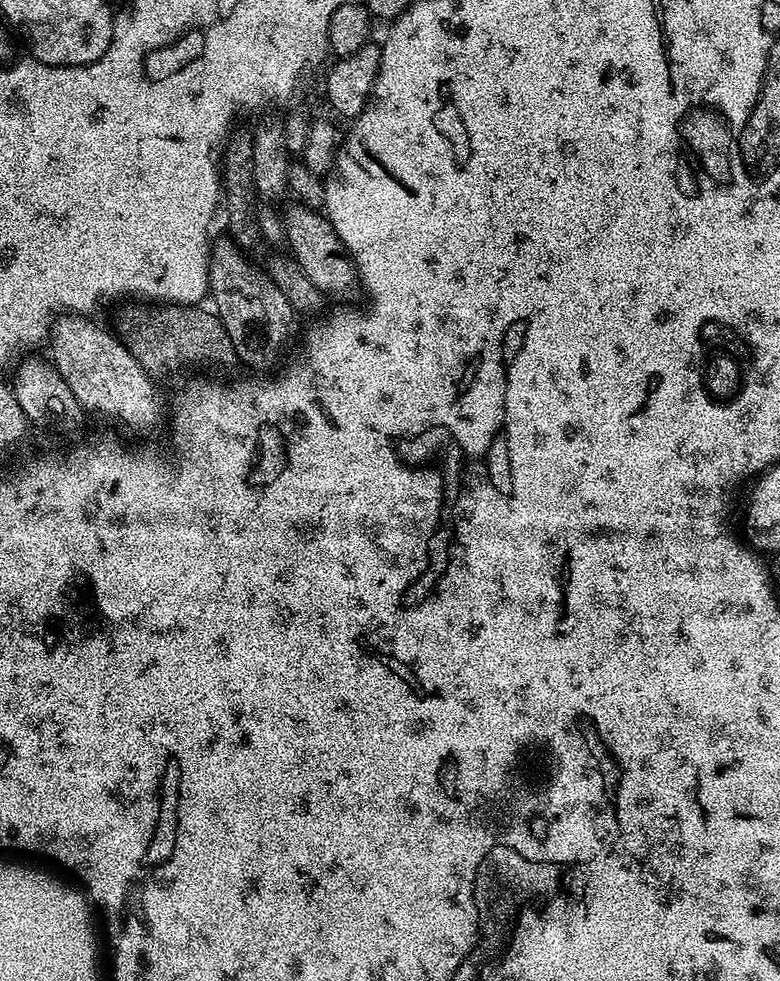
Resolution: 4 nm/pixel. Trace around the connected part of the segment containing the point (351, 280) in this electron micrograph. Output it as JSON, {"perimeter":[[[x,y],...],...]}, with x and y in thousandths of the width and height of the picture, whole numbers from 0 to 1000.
{"perimeter":[[[381,206],[372,208],[364,216],[364,241],[369,244],[368,256],[373,264],[378,265],[387,279],[410,297],[413,303],[436,306],[431,308],[451,308],[446,306],[454,305],[456,298],[459,302],[456,270],[442,257],[441,249],[431,242],[426,229],[401,213],[390,212]]]}

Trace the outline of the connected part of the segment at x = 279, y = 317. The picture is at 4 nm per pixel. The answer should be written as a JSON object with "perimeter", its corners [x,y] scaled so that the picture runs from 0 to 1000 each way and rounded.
{"perimeter":[[[296,243],[273,244],[267,259],[267,296],[277,309],[274,319],[294,341],[301,366],[328,379],[344,379],[379,343],[382,319],[364,297],[331,277]]]}

